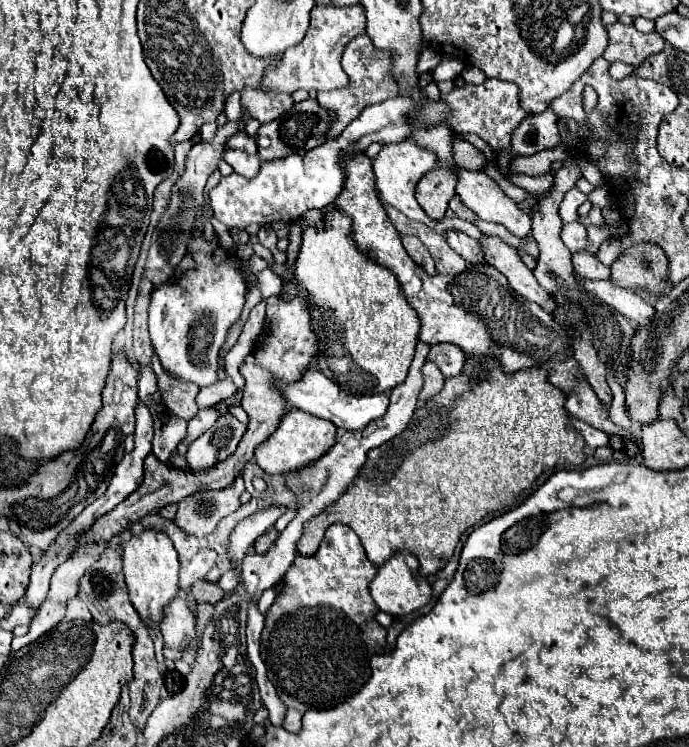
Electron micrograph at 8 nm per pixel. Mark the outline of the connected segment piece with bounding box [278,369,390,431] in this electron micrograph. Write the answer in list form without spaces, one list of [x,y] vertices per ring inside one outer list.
[[[308,369],[302,377],[302,381],[296,381],[294,385],[278,385],[278,389],[284,393],[286,401],[306,413],[312,413],[316,417],[328,419],[332,421],[336,427],[348,429],[348,431],[360,431],[364,429],[370,421],[376,421],[380,417],[384,417],[388,405],[390,405],[390,397],[386,393],[376,393],[376,395],[348,395],[346,391],[342,391],[336,383],[332,383],[324,373],[316,371],[316,369]]]

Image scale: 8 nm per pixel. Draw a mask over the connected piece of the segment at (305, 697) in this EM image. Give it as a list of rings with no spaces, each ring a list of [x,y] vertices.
[[[330,525],[320,549],[310,555],[298,555],[284,575],[284,589],[276,595],[274,605],[266,615],[262,631],[262,661],[266,663],[268,677],[278,695],[288,707],[284,729],[298,731],[302,715],[310,709],[332,709],[346,699],[354,687],[362,687],[370,677],[370,659],[386,649],[386,629],[374,619],[378,605],[370,597],[368,585],[376,575],[376,567],[368,561],[364,547],[356,533],[346,525]]]

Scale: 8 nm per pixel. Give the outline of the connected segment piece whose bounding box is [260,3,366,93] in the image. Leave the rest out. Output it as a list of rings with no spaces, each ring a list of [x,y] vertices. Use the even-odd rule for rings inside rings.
[[[326,3],[326,5],[316,5],[310,15],[312,21],[306,31],[306,37],[298,45],[286,49],[284,59],[278,67],[266,69],[264,81],[260,85],[262,91],[284,91],[284,93],[294,93],[298,89],[332,91],[348,85],[348,75],[344,73],[340,59],[348,41],[362,35],[366,29],[364,7],[362,5],[340,7],[334,3]]]

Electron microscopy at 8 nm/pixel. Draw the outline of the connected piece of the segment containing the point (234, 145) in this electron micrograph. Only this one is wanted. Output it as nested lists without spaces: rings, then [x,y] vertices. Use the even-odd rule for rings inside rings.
[[[244,131],[242,133],[236,133],[234,137],[230,137],[228,141],[226,141],[226,145],[228,145],[228,149],[240,149],[240,151],[246,151],[246,153],[250,153],[250,155],[256,155],[256,139],[254,137],[248,137]]]

